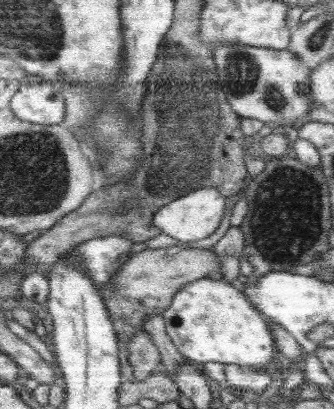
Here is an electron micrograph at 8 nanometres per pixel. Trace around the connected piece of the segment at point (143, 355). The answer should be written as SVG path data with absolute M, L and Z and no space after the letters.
M144 330L136 331L134 337L129 341L127 347L129 351L129 362L133 369L133 374L138 381L150 377L160 366L161 353L157 345L154 345L148 332Z

